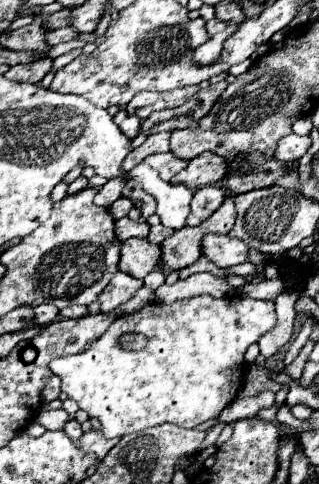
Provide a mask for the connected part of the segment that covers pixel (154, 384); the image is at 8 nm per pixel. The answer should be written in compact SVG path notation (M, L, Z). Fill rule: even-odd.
M202 294L174 304L150 302L132 314L116 318L86 352L52 360L50 370L62 380L62 392L66 392L68 398L80 406L80 410L86 410L90 418L100 420L106 438L122 438L126 434L166 422L184 428L196 428L206 420L218 418L220 412L236 398L244 372L246 348L258 342L258 338L274 328L274 324L276 312L272 300L236 296L214 298ZM124 334L144 334L148 338L146 348L124 350L120 346L120 338Z

